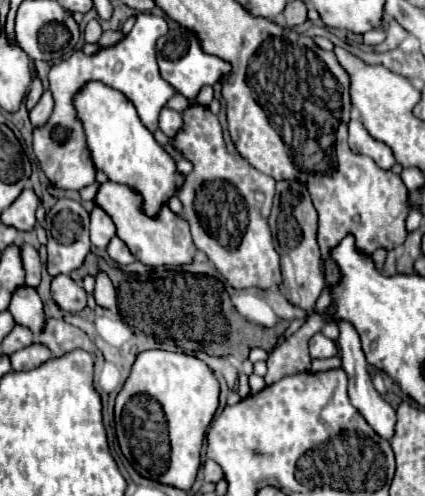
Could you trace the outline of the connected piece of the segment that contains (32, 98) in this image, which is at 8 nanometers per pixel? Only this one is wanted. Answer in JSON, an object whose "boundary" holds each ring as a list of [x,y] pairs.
{"boundary":[[[30,62],[30,70],[32,70],[32,82],[30,82],[30,90],[28,90],[28,96],[26,96],[26,108],[32,110],[36,106],[36,102],[40,100],[44,88],[42,88],[42,82],[40,78],[36,76],[36,68],[34,68],[34,62]]]}

